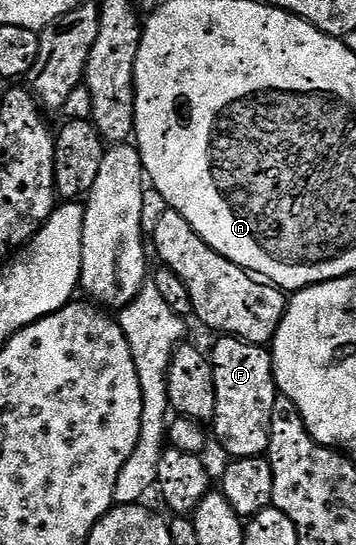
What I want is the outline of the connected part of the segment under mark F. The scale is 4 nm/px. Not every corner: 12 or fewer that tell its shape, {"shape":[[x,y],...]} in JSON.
{"shape":[[234,337],[209,351],[214,442],[266,456],[277,397],[270,350]]}

